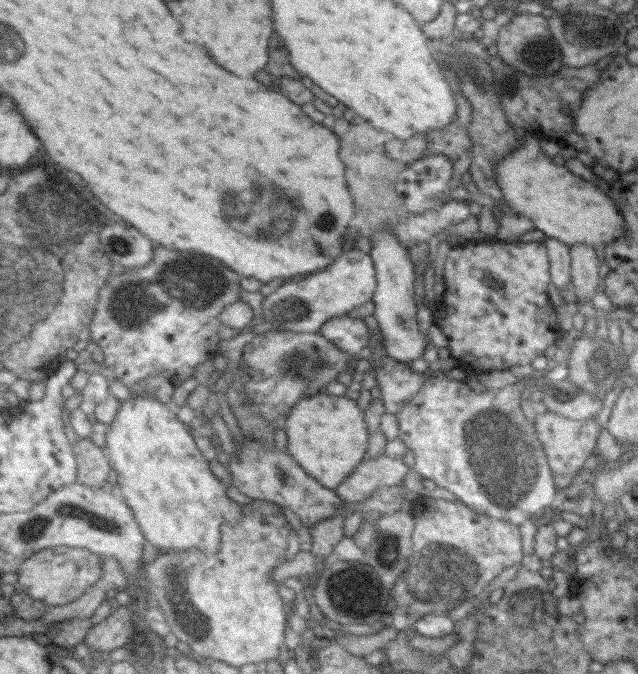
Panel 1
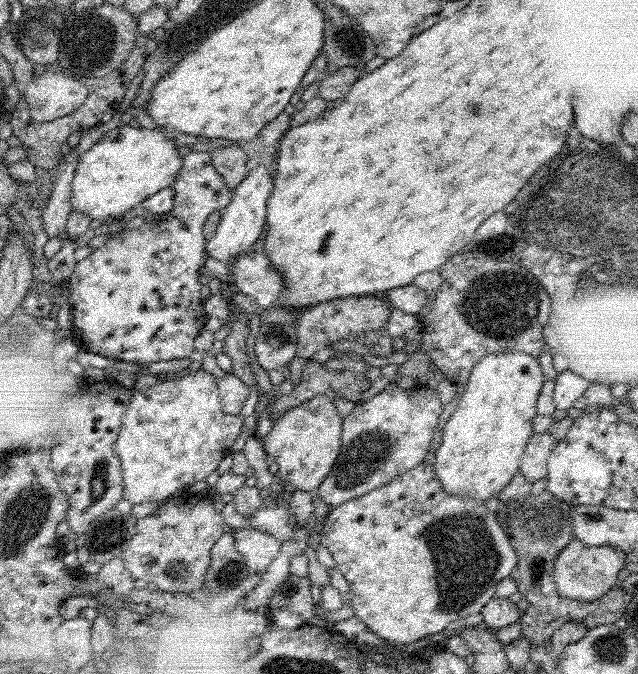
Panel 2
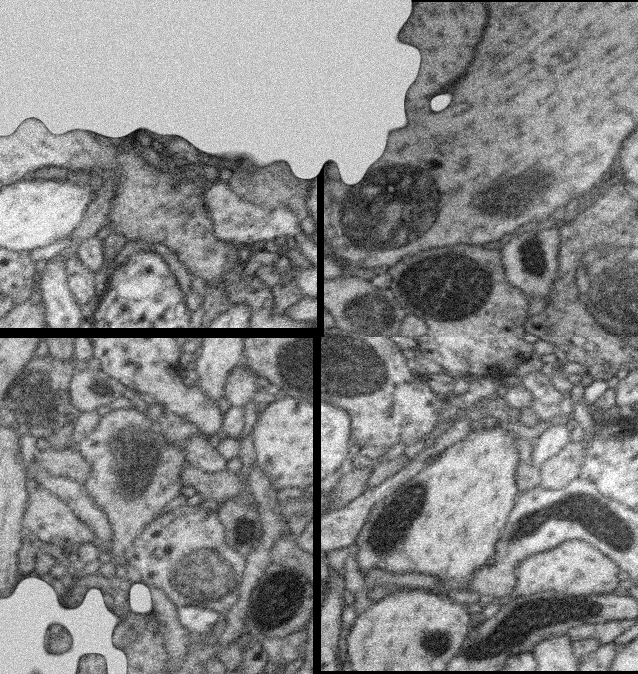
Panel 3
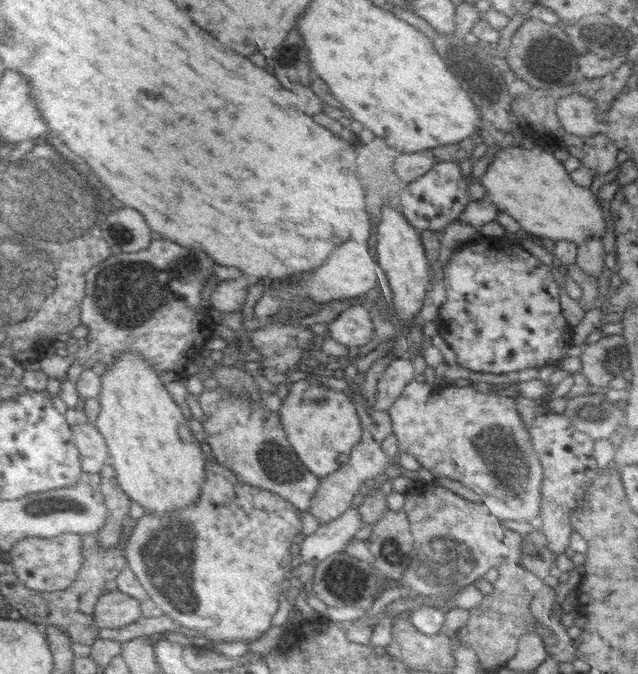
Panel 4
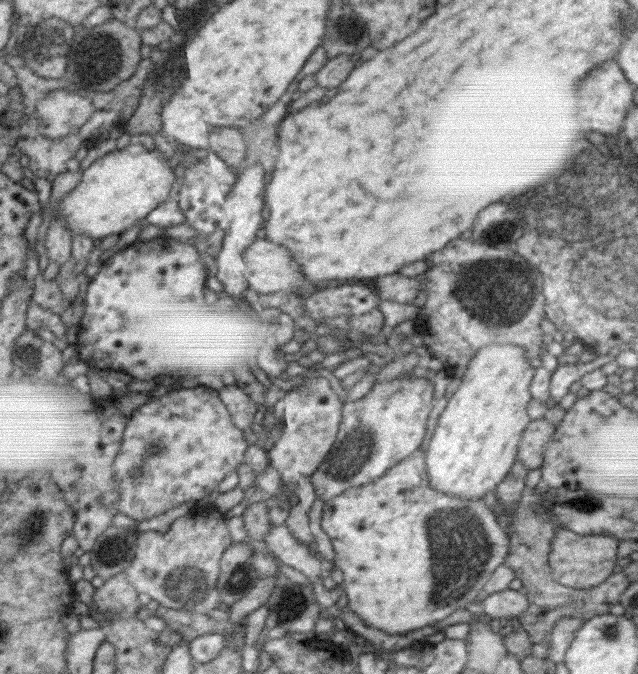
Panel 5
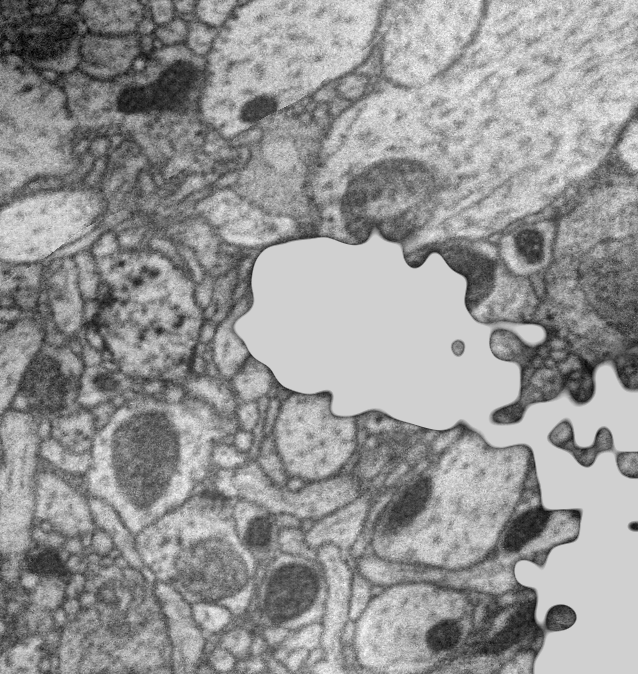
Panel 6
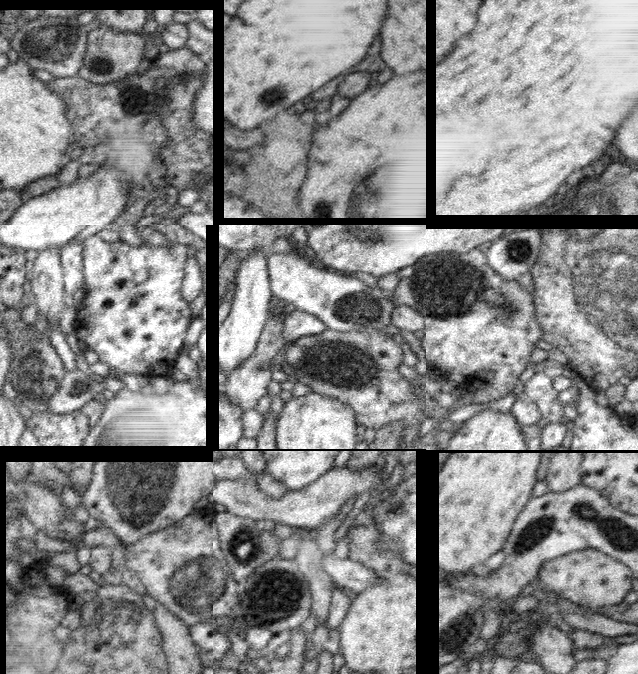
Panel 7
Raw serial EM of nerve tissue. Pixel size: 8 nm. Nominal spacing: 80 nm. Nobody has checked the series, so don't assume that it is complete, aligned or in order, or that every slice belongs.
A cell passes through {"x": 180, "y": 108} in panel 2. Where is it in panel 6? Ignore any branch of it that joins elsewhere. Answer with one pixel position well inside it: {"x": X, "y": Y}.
{"x": 298, "y": 39}

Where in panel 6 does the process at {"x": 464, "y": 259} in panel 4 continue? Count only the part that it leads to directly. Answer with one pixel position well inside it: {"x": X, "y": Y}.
{"x": 152, "y": 325}

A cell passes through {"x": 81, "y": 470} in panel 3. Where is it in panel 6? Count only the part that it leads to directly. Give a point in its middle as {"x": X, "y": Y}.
{"x": 58, "y": 455}

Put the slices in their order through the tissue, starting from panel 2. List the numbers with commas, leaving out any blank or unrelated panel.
2, 5, 4, 1, 7, 6, 3

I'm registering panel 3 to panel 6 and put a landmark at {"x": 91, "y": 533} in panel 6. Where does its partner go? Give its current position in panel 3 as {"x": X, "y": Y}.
{"x": 77, "y": 539}

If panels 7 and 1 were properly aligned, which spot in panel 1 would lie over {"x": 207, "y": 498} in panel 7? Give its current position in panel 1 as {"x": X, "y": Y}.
{"x": 436, "y": 486}

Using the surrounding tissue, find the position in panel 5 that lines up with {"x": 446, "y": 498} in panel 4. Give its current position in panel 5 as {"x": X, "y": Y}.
{"x": 188, "y": 523}

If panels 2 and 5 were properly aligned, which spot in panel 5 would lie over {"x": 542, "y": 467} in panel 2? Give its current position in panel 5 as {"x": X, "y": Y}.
{"x": 538, "y": 453}

